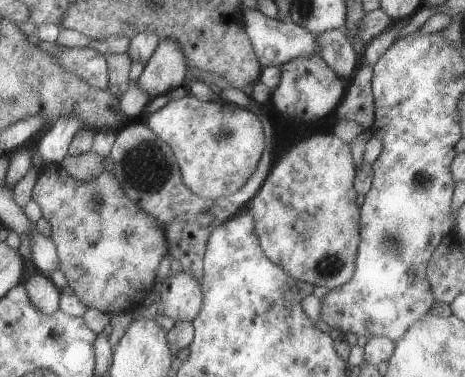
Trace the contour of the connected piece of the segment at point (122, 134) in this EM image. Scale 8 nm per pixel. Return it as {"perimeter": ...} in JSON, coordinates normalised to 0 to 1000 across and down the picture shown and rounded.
{"perimeter":[[[538,279],[535,294],[557,310],[555,318],[563,329],[568,401],[555,424],[551,451],[538,462],[529,488],[495,520],[447,531],[413,515],[413,507],[404,504],[391,483],[366,390],[340,361],[327,355],[314,326],[271,329],[258,350],[249,353],[245,382],[232,408],[245,435],[239,459],[245,462],[245,472],[252,472],[262,509],[284,536],[295,536],[295,544],[314,568],[323,568],[327,578],[335,578],[344,589],[359,642],[359,674],[368,687],[381,690],[391,721],[406,727],[428,756],[439,727],[437,684],[452,615],[469,594],[486,589],[488,578],[499,578],[516,557],[527,554],[533,531],[555,509],[557,493],[568,483],[589,424],[589,366],[585,366],[583,326],[561,305],[563,292],[555,281]]]}

